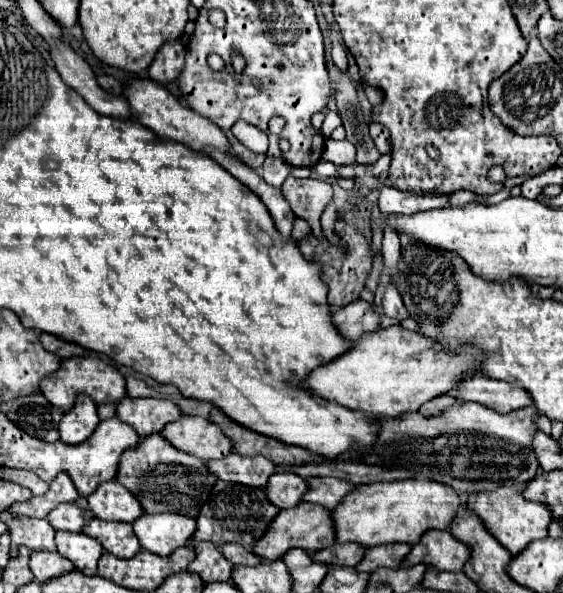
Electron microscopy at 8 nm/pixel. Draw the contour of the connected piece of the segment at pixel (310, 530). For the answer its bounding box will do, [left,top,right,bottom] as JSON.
[252,502,336,560]

